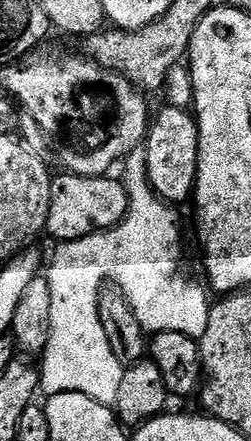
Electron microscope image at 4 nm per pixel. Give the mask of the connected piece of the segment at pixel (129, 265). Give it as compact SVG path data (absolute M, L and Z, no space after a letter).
M149 184L143 185L142 206L131 205L130 211L118 225L75 242L63 242L57 247L58 251L48 258L50 271L45 271L44 277L52 292L52 328L48 344L40 355L40 390L43 395L76 392L113 407L116 363L112 348L108 348L108 336L100 324L98 311L98 298L107 283L113 284L126 297L143 330L180 332L195 340L201 340L204 336L212 302L206 299L208 290L205 285L197 286L182 275L182 250L178 247L178 218L174 210L175 207L163 202Z

